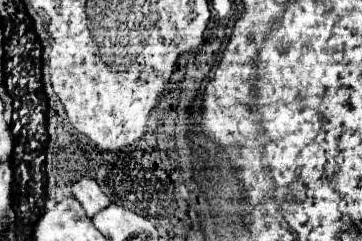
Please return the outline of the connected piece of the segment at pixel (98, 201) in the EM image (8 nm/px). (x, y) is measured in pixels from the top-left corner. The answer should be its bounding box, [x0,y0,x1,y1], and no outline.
[71,178,111,218]

